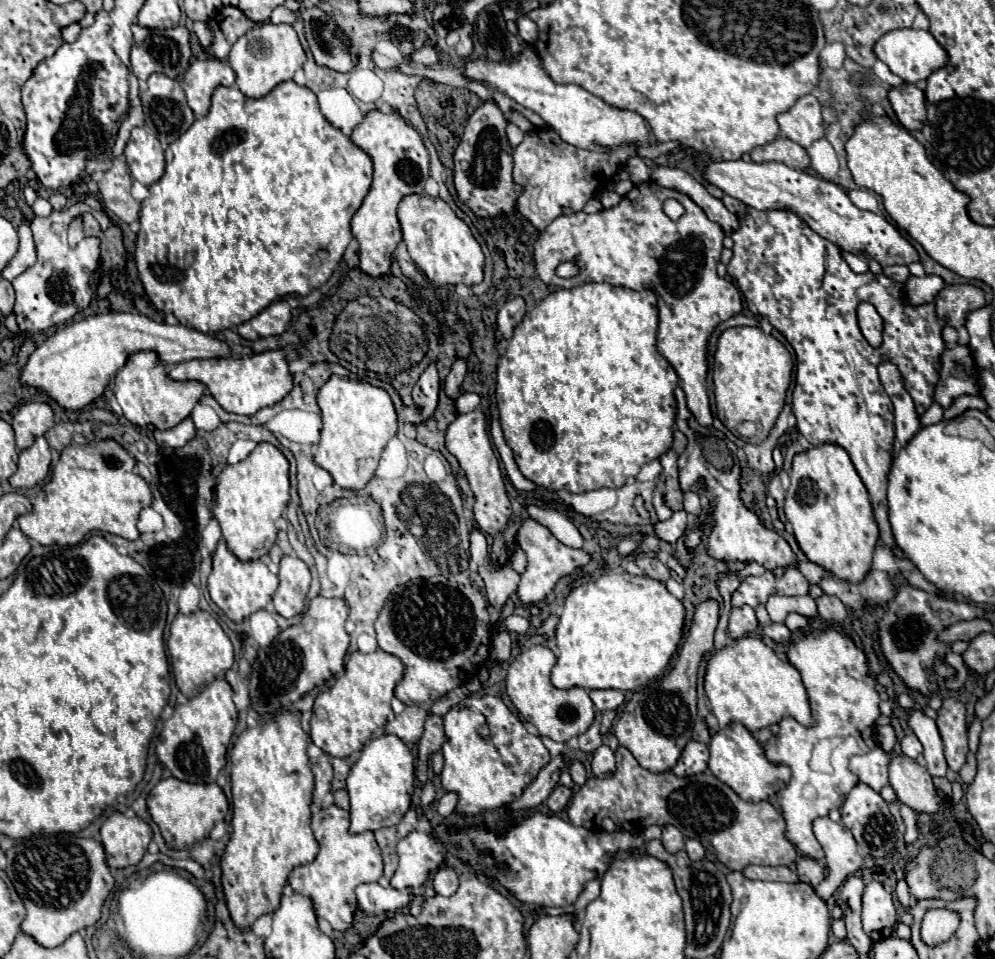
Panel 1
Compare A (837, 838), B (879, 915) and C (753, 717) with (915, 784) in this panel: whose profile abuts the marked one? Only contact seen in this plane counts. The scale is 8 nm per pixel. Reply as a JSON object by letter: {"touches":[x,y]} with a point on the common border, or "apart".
{"A":"apart","B":"apart","C":"apart"}

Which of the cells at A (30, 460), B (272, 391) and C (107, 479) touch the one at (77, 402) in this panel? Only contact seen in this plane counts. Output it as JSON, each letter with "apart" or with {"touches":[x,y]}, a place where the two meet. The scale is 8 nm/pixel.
{"A":"apart","B":{"touches":[203,358]},"C":"apart"}

